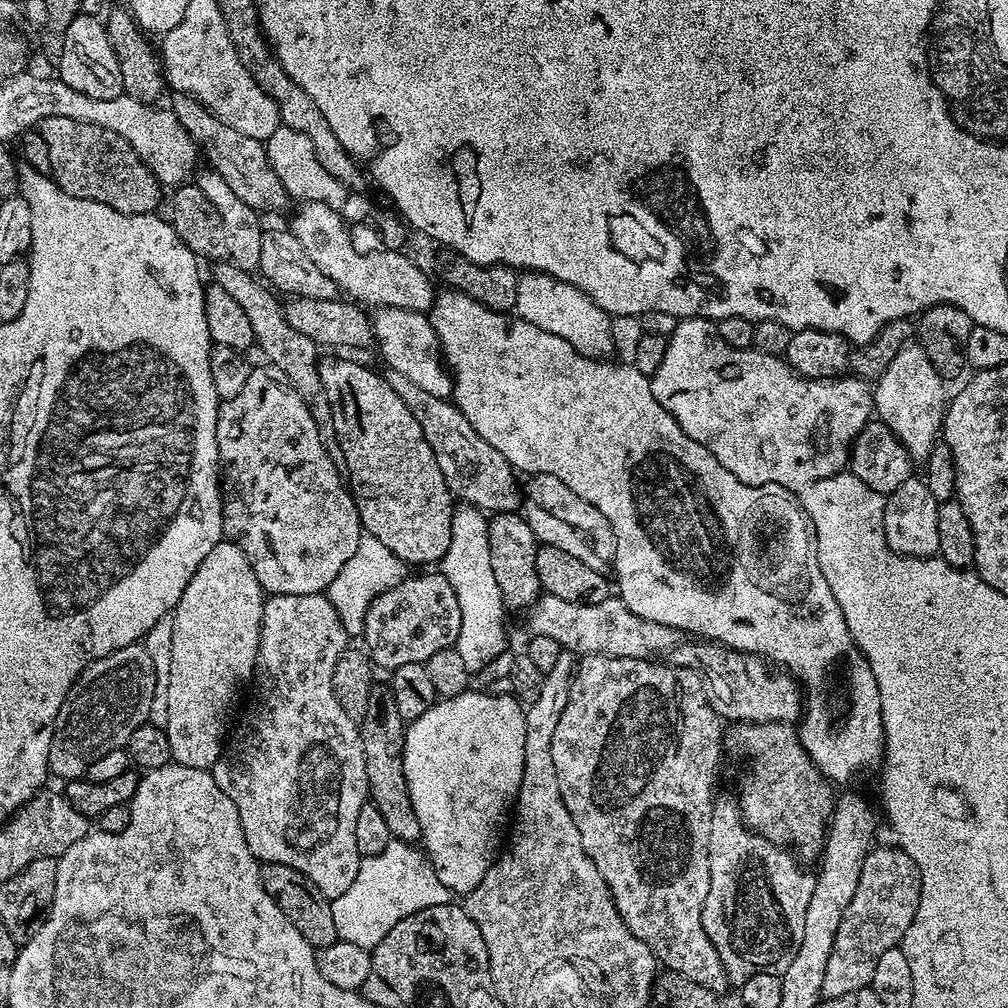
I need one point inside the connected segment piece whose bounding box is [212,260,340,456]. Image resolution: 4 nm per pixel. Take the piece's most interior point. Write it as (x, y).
(295, 353)

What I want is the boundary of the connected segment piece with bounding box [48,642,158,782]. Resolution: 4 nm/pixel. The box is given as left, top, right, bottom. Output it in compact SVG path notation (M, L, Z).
M137 642L130 646L122 646L118 650L114 650L110 654L106 654L102 658L92 660L84 667L77 676L74 683L72 683L72 689L68 692L68 697L64 699L64 707L62 709L62 724L64 720L64 729L59 729L58 735L50 742L50 758L48 759L48 771L53 777L61 776L61 781L67 782L70 780L81 779L87 773L90 762L94 762L98 758L102 758L102 754L110 754L110 750L118 750L124 748L128 743L130 734L134 734L134 730L138 730L138 726L149 723L152 714L152 703L154 698L158 695L158 681L156 679L156 667L154 662L150 658L150 654L145 650L143 643Z

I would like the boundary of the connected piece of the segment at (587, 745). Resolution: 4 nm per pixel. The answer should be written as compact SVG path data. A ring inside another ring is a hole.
M580 656L572 674L572 685L568 691L566 706L562 710L562 718L558 718L558 726L554 726L554 738L548 752L554 758L562 802L570 818L574 818L574 826L578 826L578 834L582 838L586 854L592 859L594 866L598 866L598 874L602 874L602 878L608 883L618 914L626 922L628 929L645 940L657 961L669 968L669 973L685 976L690 978L690 982L698 982L698 986L706 986L706 990L724 994L730 988L728 975L718 958L718 950L714 950L714 942L710 942L710 938L706 938L706 930L702 930L702 906L706 902L706 894L710 894L709 840L714 800L712 786L720 754L724 752L724 728L719 721L713 720L708 726L708 732L702 733L701 724L693 719L692 711L696 712L706 704L706 689L699 673L692 668L669 666L667 663L655 664L656 662L655 659L639 656Z

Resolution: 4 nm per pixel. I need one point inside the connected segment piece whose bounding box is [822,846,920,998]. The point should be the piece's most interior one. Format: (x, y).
(888, 893)

